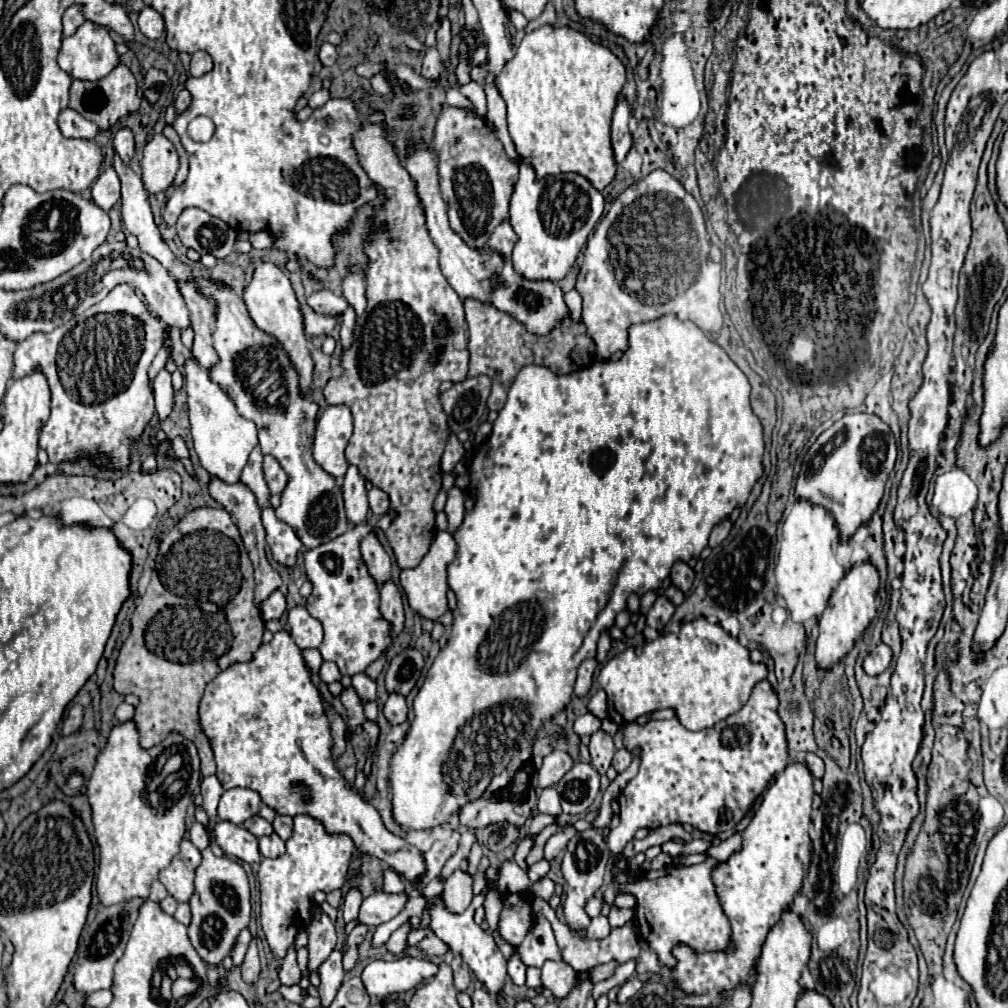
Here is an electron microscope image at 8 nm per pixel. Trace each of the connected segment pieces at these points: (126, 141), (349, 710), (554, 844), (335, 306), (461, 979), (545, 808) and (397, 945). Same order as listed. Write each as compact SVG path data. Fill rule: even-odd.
M120 128L114 136L114 150L122 158L124 164L130 164L134 156L134 136L130 128Z
M350 686L350 688L344 688L342 694L340 694L340 700L346 708L346 716L348 716L348 732L354 730L356 726L360 726L364 722L364 704L360 700L360 696L356 694L356 690Z
M564 826L554 836L550 836L546 846L544 846L544 860L552 862L554 858L558 858L562 854L562 850L566 848L570 836L574 836L574 834L576 834L576 830L572 826Z
M322 288L322 290L314 292L314 294L308 298L308 304L312 306L314 312L324 314L324 316L340 316L340 314L348 308L346 298L334 294L334 292L328 290L328 288Z
M454 954L454 988L460 992L466 990L468 984L470 984L470 968L460 954Z
M544 788L538 796L538 812L542 814L550 814L550 816L558 816L560 810L560 796L558 792L554 792L554 788Z
M404 922L396 932L390 934L390 938L388 938L388 942L386 942L386 948L388 948L392 954L400 954L402 950L406 950L410 930L412 930L410 922Z

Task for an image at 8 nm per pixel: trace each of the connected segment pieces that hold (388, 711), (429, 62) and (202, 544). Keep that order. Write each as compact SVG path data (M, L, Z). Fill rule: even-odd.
M392 692L384 704L384 716L388 718L388 722L390 724L402 724L406 720L406 712L408 712L408 708L406 708L404 696Z
M430 48L424 56L424 64L422 64L422 76L428 80L436 80L438 74L442 70L442 62L440 62L440 54L436 48Z
M224 508L192 510L160 542L152 580L132 612L132 632L120 648L114 668L114 690L120 694L136 694L140 698L134 714L134 724L140 732L140 746L148 750L172 732L182 734L198 748L202 776L212 776L216 772L216 762L208 736L200 728L200 698L206 684L230 664L250 662L254 658L254 652L262 644L264 630L264 620L254 608L252 562L230 514Z

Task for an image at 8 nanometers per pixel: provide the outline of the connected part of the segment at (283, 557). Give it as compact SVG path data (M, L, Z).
M262 508L262 526L266 530L266 542L272 550L274 560L286 566L294 566L296 554L302 548L296 532L286 522L276 518L274 508Z

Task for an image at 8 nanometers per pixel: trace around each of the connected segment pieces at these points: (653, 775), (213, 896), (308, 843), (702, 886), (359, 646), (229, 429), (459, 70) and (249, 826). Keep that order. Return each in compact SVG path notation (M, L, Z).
M762 680L754 686L750 700L740 712L716 722L706 730L692 732L684 728L678 718L650 720L646 724L630 722L624 726L624 748L628 752L640 754L640 770L618 796L620 824L608 834L608 848L614 856L624 850L638 828L654 830L678 822L692 824L706 834L730 834L736 830L736 824L744 818L754 800L768 786L772 776L788 764L788 740L784 722L778 716L778 696L768 680Z
M202 850L202 864L196 868L196 890L190 898L192 922L188 926L190 942L208 964L220 964L232 954L242 928L250 920L250 886L244 868L230 858L216 858L210 850Z
M298 814L298 816L294 816L294 832L286 842L286 854L276 858L276 860L264 858L260 862L260 870L258 870L258 882L260 882L260 894L262 894L262 916L260 916L260 920L262 920L262 930L266 934L266 940L278 958L282 958L286 954L286 948L294 942L296 934L300 930L304 930L306 924L310 924L312 896L318 890L332 892L332 890L336 890L334 886L344 884L352 852L354 852L354 842L348 834L328 834L324 830L322 822L318 822L316 818L312 818L308 814Z
M706 858L702 864L694 864L688 868L682 866L666 866L664 870L650 870L646 874L638 874L634 882L626 870L612 868L612 876L618 878L618 892L630 892L636 896L636 926L642 938L656 950L662 966L672 968L674 944L690 944L698 952L722 950L730 940L730 922L718 904L718 896L714 892L714 884L710 878L712 868L716 866L714 858Z
M358 524L326 544L304 550L304 568L312 582L312 594L306 600L306 608L324 626L324 642L320 644L322 658L336 662L340 672L348 676L364 672L368 664L386 652L392 640L392 624L380 614L378 584L360 556L360 542L366 532L368 524Z
M186 358L184 362L184 380L188 392L192 440L202 466L210 472L210 476L218 476L226 482L240 480L240 472L248 460L248 454L258 444L256 424L236 412L234 402L220 390L216 382L210 380L208 370L200 368L194 358Z
M466 54L462 60L460 60L460 64L456 66L456 70L454 70L454 74L456 74L456 78L458 78L458 82L460 84L466 84L466 82L470 82L470 68L468 68L468 56L470 54Z
M252 816L252 818L248 818L246 822L244 822L244 828L248 830L248 832L252 832L254 836L270 836L274 830L272 830L272 824L270 822L266 822L262 816Z

